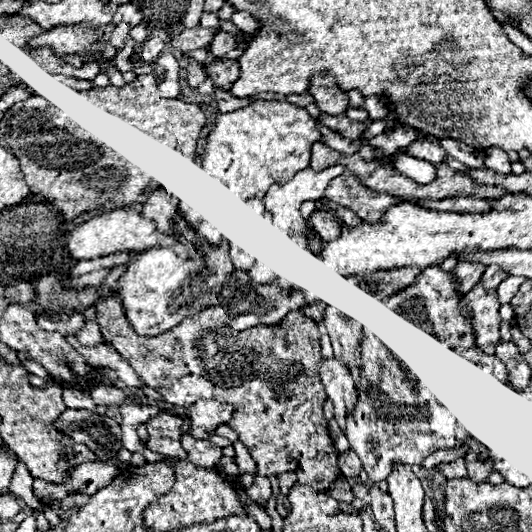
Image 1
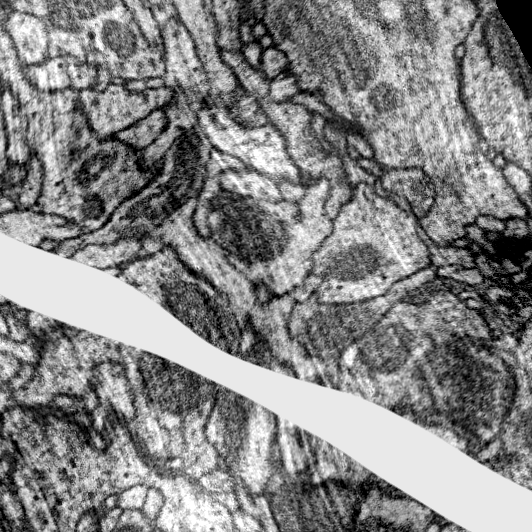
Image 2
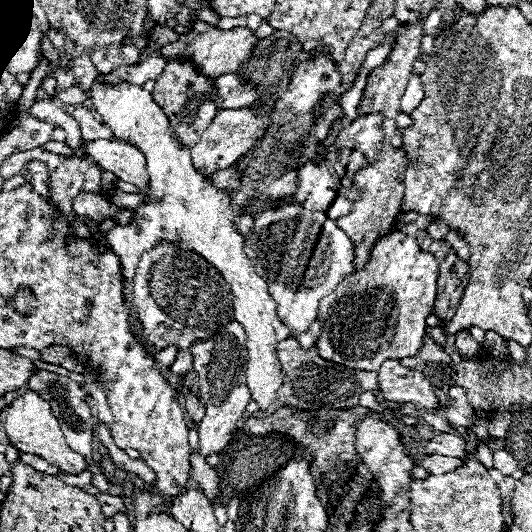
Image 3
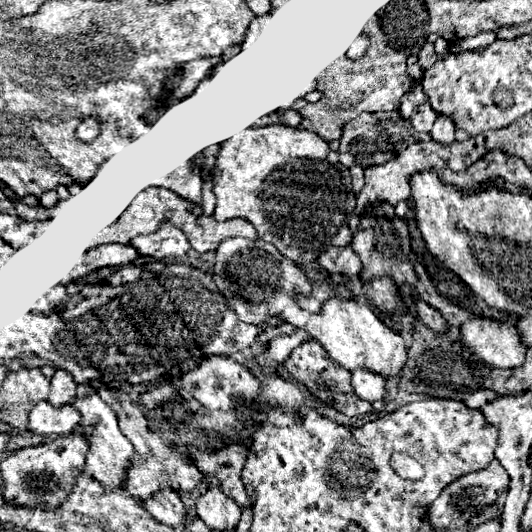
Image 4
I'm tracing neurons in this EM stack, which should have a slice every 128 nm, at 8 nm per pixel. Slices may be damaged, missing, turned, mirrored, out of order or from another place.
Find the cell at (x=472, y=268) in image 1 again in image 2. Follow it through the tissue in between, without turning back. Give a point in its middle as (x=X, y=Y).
(x=141, y=135)

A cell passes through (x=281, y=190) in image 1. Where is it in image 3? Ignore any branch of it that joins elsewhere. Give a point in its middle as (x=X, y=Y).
(x=300, y=258)

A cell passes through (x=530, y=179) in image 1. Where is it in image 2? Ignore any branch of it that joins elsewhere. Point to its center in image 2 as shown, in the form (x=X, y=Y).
(x=229, y=14)

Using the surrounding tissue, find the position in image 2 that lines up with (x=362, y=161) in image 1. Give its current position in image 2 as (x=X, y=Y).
(x=329, y=159)

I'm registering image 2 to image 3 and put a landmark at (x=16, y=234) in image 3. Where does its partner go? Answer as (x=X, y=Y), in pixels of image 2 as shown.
(x=23, y=436)

